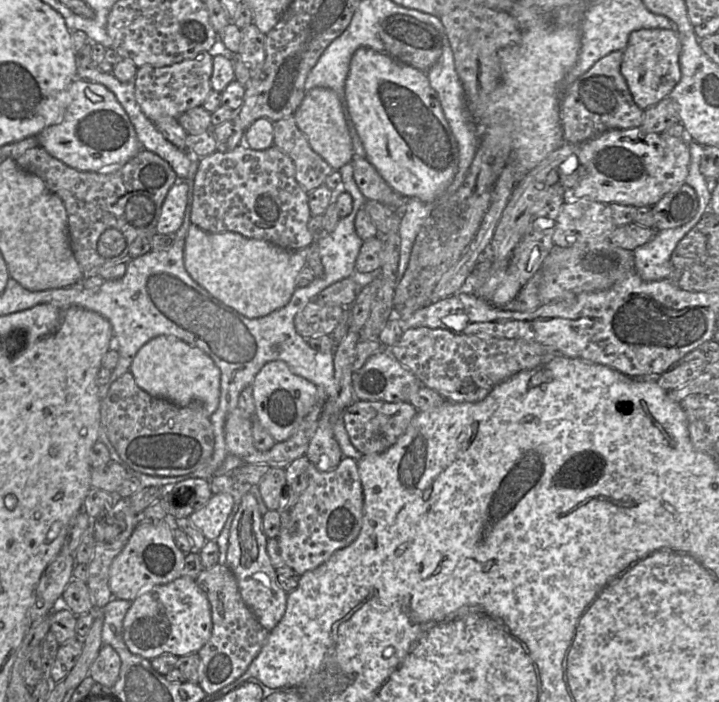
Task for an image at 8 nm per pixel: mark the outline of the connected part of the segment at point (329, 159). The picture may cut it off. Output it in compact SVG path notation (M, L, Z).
M315 87L307 91L293 116L298 128L307 138L311 148L319 154L333 170L338 170L343 165L351 163L355 156L352 140L345 121L342 103L333 90Z

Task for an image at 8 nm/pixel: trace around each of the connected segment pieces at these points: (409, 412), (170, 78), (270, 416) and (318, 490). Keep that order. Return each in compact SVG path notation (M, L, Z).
M354 400L344 410L343 421L353 446L362 455L369 455L381 453L395 444L417 413L417 409L408 401L390 403L384 401Z
M208 51L194 58L164 67L143 65L134 78L135 98L143 114L153 123L166 116L178 118L185 111L202 106L211 88L213 56Z
M280 360L266 363L256 374L251 387L255 405L254 419L276 442L283 442L292 435L314 405L318 390L312 382L293 374L287 364Z
M343 457L338 467L325 473L317 471L309 462L305 490L288 513L282 514L277 537L281 558L285 565L303 575L320 567L337 551L354 542L362 523L363 487L358 462Z

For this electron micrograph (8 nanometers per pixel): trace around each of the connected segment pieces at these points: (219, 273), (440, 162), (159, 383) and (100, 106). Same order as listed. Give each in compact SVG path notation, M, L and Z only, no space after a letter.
M191 223L184 245L184 266L191 278L223 304L247 318L259 318L285 306L296 287L296 278L307 264L308 247L286 249L263 239L247 238L236 232L212 233Z
M360 47L350 61L345 81L345 100L364 147L365 158L381 177L403 197L417 198L426 203L436 203L441 199L457 173L459 149L426 73L399 62L386 52Z
M160 335L144 344L136 353L130 372L138 387L153 397L166 399L180 407L199 404L207 417L218 407L220 369L201 349L174 336Z
M76 78L70 87L71 102L62 120L37 135L39 145L64 164L80 170L112 172L120 169L142 149L134 127L115 95L104 85Z

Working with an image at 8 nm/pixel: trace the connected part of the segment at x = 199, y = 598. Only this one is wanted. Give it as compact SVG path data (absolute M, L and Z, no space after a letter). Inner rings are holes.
M179 577L168 584L142 591L131 602L123 620L123 639L129 651L151 660L163 654L181 657L197 653L210 639L212 617L209 600L195 579Z

